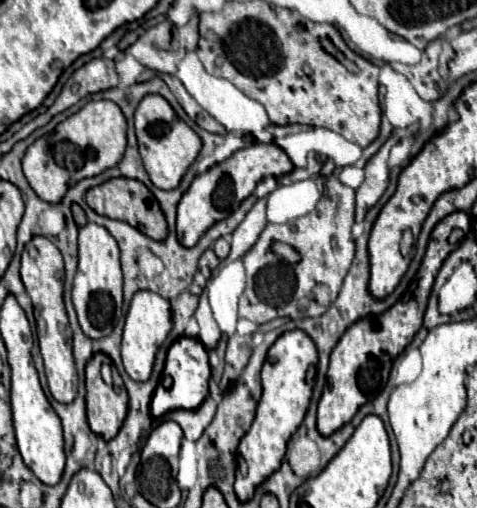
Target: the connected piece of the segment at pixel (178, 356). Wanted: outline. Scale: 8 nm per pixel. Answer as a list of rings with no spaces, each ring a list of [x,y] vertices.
[[[195,337],[177,339],[167,351],[163,373],[173,379],[173,385],[169,389],[165,389],[163,385],[157,387],[153,401],[151,401],[153,417],[161,417],[173,409],[197,409],[205,401],[205,397],[209,393],[207,383],[211,377],[211,365],[207,359],[207,351],[205,351],[205,347],[201,347],[199,339],[195,339]]]

